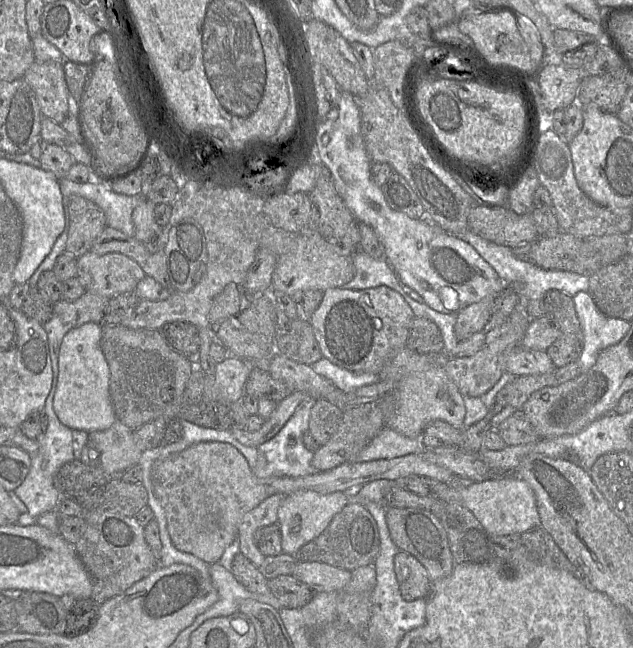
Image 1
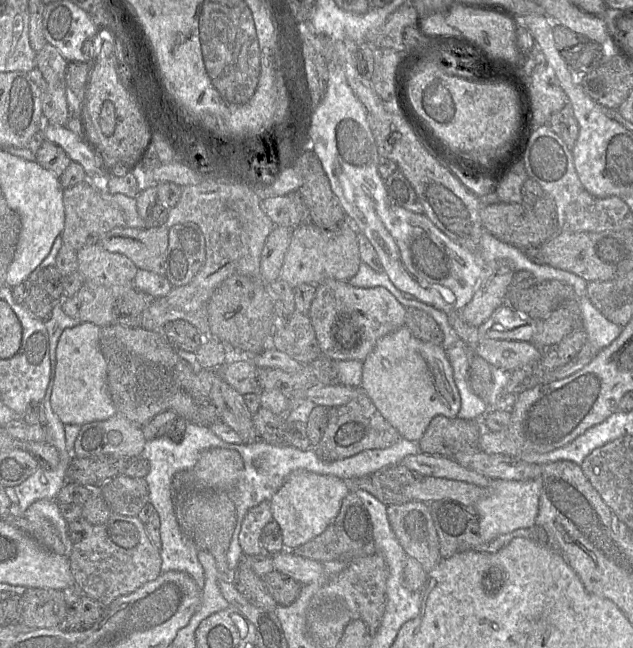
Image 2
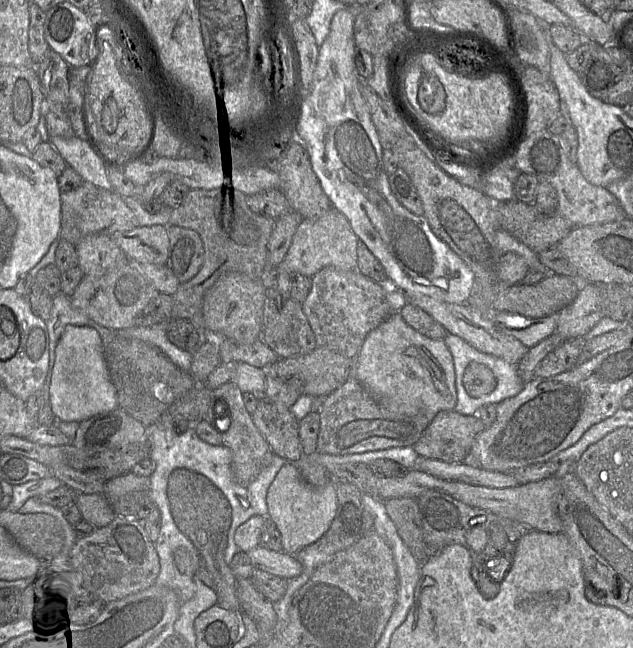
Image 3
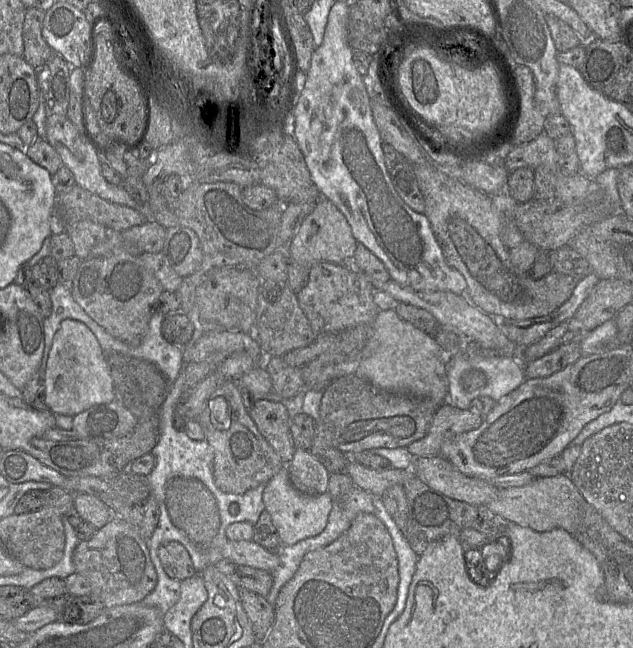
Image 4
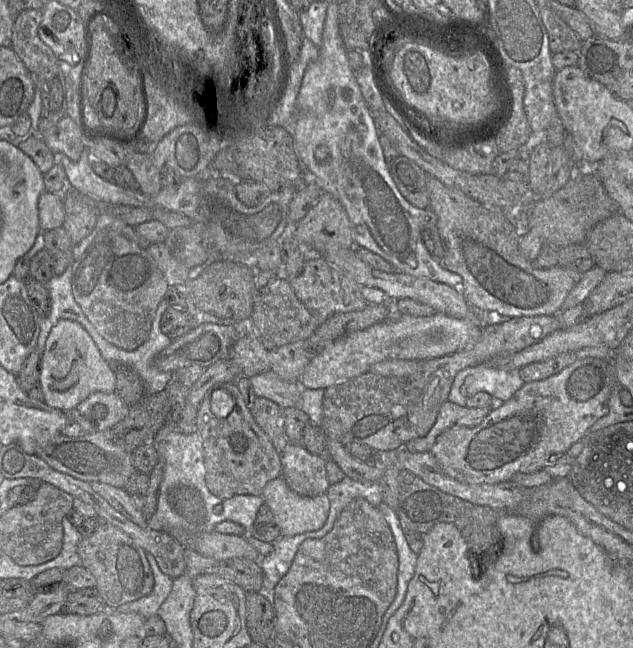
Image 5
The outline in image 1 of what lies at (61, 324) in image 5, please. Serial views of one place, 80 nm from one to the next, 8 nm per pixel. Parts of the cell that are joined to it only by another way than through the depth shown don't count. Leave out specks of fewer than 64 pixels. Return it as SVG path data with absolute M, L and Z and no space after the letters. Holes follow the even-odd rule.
M88 322L68 331L60 345L53 409L62 424L87 433L109 429L117 420L111 402L110 370L101 348L102 324Z

